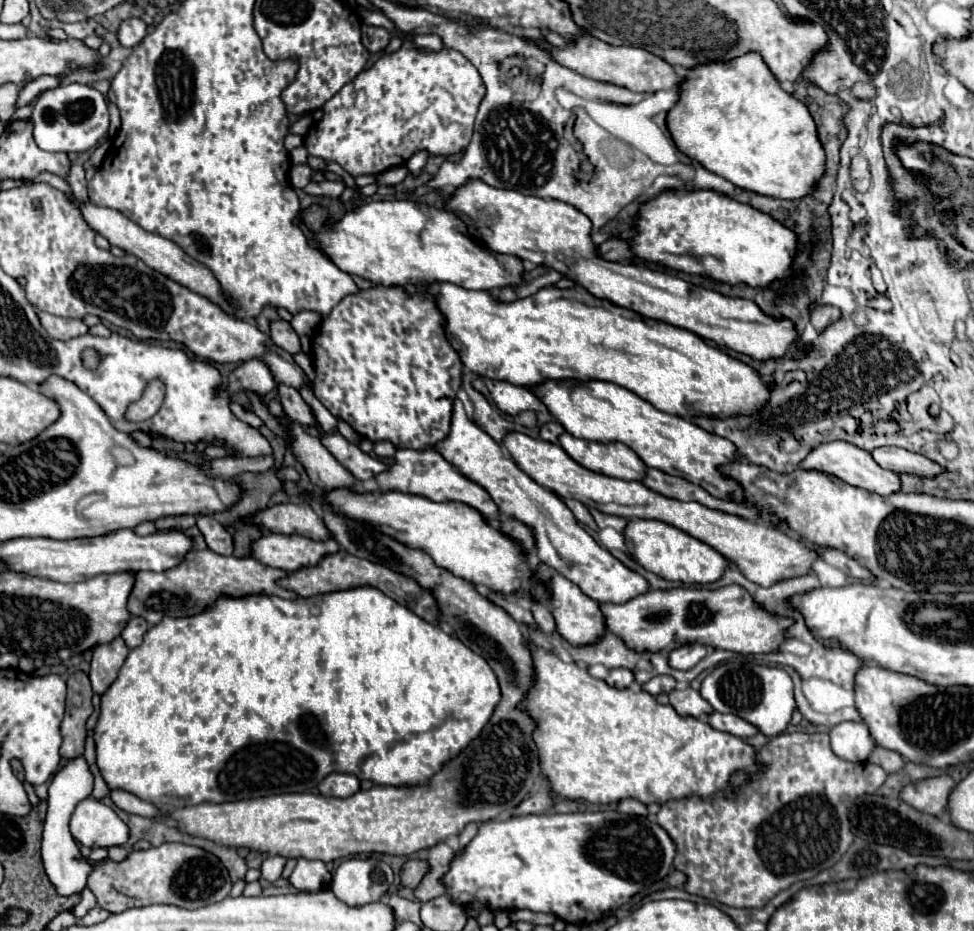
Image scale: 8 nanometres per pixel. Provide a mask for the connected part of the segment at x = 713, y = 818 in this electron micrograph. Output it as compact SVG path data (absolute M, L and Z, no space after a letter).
M827 732L779 734L757 752L757 760L767 766L763 776L743 784L745 776L737 774L733 778L733 784L739 788L735 796L725 798L717 794L705 800L671 800L663 804L657 814L659 826L667 830L677 846L673 864L687 874L685 890L731 908L763 908L781 890L795 882L809 880L839 862L855 838L847 818L851 802L865 794L875 794L887 780L887 772L881 766L871 762L851 764L837 758L829 746Z

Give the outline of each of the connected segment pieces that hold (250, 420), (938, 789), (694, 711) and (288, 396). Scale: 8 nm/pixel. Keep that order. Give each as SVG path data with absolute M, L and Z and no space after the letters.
M233 400L231 401L229 407L237 418L243 420L244 422L247 422L248 424L251 424L251 426L257 429L259 429L264 424L263 421L257 415L255 415L253 412L243 409L241 405L239 405Z
M951 776L927 778L915 784L907 784L901 792L901 800L919 812L941 818L947 814L947 794L951 794L953 788L955 782Z
M693 688L673 690L673 692L669 694L669 702L671 702L671 706L675 708L675 712L681 714L681 716L701 718L701 716L713 712L711 706L709 706L709 702L703 700L701 694L699 694L697 690L693 690Z
M279 384L277 390L279 390L279 400L283 404L283 410L293 422L301 426L317 426L315 414L307 406L307 402L301 398L299 390L295 390L293 386L285 386L285 384Z

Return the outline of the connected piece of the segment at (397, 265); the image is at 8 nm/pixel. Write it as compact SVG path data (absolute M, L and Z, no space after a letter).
M409 200L371 202L345 214L335 226L325 224L327 212L323 208L311 206L309 210L303 212L303 220L307 228L311 228L317 234L317 240L321 242L325 256L331 258L335 266L339 266L347 274L357 274L381 286L407 286L407 284L419 286L419 284L451 282L467 290L495 290L495 288L505 288L505 286L517 286L525 270L519 258L509 256L509 262L501 264L489 248L481 246L467 234L465 222L461 222L453 212L445 208L419 204L419 202L409 202Z

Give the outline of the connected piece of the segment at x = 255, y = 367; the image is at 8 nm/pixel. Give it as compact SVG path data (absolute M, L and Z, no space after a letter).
M251 358L239 364L225 380L225 388L229 392L251 390L259 396L269 394L275 386L275 376L271 374L271 368L267 366L267 362L263 362L263 358Z

